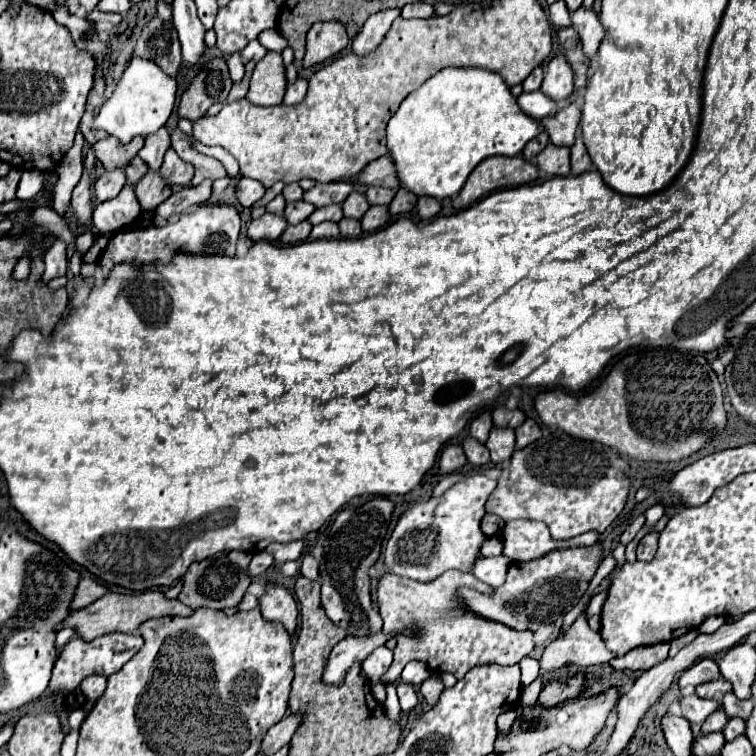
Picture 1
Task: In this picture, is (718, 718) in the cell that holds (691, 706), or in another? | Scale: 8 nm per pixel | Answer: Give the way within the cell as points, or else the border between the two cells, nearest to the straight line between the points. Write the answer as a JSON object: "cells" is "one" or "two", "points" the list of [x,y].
{"cells":"two","points":[[699,728],[702,726],[702,723],[708,718],[708,715],[711,715],[715,710],[721,708]]}

